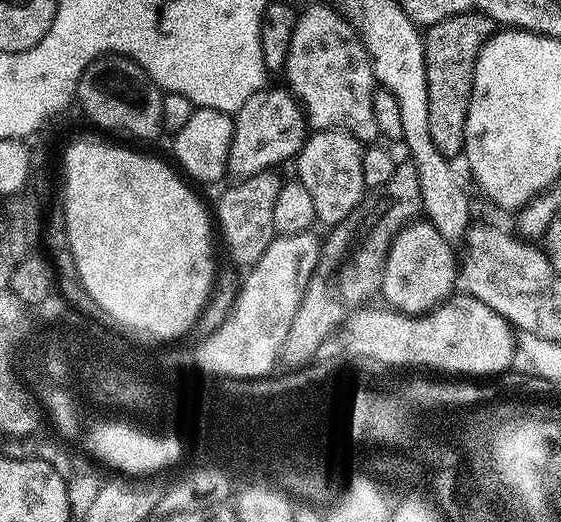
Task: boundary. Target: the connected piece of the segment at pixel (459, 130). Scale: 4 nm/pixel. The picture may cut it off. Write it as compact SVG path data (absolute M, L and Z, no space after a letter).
M463 16L430 24L423 34L427 74L427 90L423 93L424 100L427 100L423 112L429 118L429 134L433 144L448 158L458 157L464 149L466 116L473 87L474 66L471 60L481 32L487 32L487 22L483 16Z

